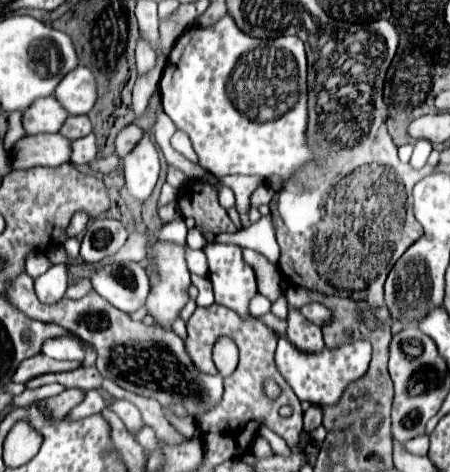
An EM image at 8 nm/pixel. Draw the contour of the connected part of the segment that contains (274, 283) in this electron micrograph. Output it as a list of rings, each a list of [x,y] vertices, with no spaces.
[[[243,249],[243,259],[257,271],[259,277],[259,293],[265,295],[271,303],[279,299],[279,269],[265,261],[263,255],[259,255],[253,249]]]

